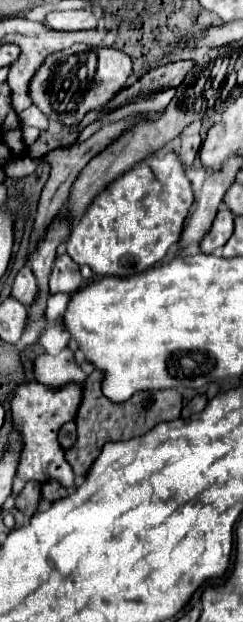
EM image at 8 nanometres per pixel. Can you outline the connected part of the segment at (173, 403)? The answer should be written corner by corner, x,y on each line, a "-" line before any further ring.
93,371
85,383
83,383
83,401
79,405
75,423
77,423
77,441
65,451
65,459
73,467
73,473
77,477
77,483
87,475
93,461
99,457
101,449
109,441
127,441
133,437
145,435
149,429
153,429
157,423
173,421
181,415
181,393
177,389
169,391
141,391
129,399
129,403
113,403
111,399
105,399
101,391
101,375

